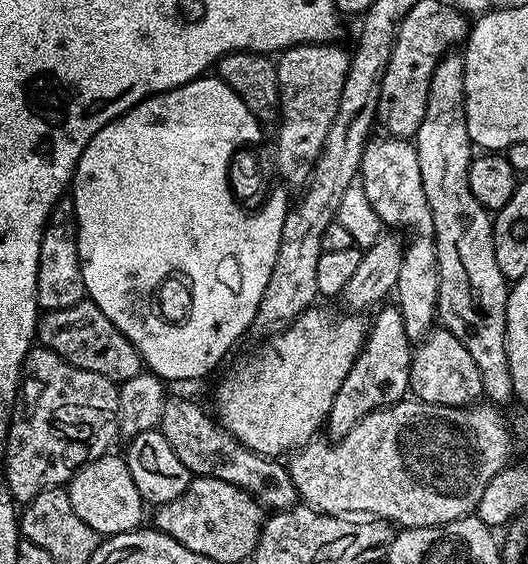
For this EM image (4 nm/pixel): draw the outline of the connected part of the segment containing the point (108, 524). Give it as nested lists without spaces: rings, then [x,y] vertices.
[[[106,454],[84,464],[73,479],[67,485],[71,510],[91,526],[103,538],[123,534],[124,532],[136,532],[142,527],[141,508],[143,501],[139,490],[135,490],[135,478],[131,478],[131,470],[127,466],[124,455]]]

